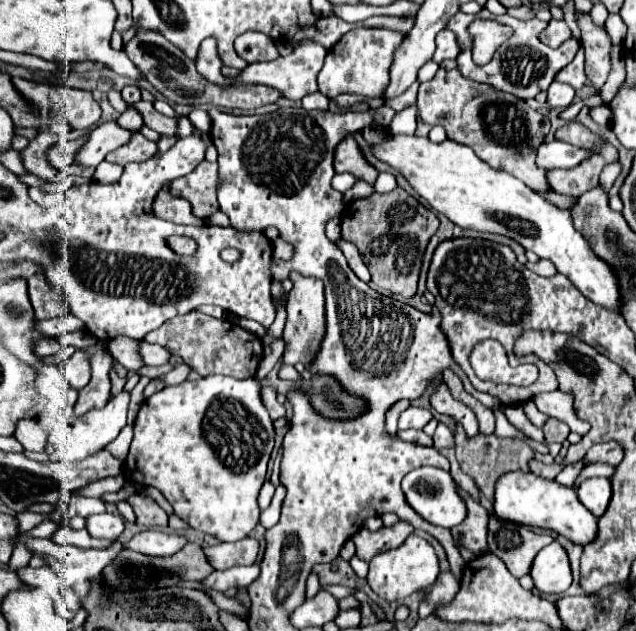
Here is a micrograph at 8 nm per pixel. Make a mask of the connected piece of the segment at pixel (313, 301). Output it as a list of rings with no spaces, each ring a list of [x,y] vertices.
[[[296,276],[292,278],[294,288],[288,294],[288,320],[284,328],[284,340],[286,340],[286,350],[284,350],[284,364],[296,364],[296,362],[312,362],[316,356],[324,330],[326,330],[326,318],[324,318],[324,284],[318,278],[306,278],[306,276]]]

